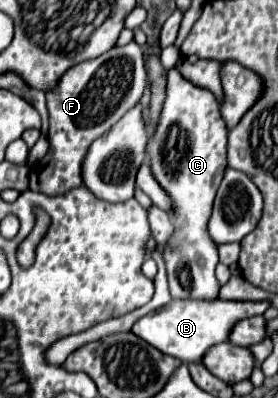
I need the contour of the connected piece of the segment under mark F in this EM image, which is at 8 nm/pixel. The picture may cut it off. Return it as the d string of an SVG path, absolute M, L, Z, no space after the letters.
M134 41L122 47L112 47L110 51L102 53L96 59L82 61L74 67L70 67L56 83L54 89L46 93L46 103L48 103L48 113L50 113L50 129L48 129L48 141L50 141L50 151L48 155L38 161L36 165L30 167L30 189L44 193L48 197L64 195L76 187L82 185L82 161L100 135L104 135L120 117L132 109L142 93L146 89L146 71L144 71L144 57L142 57L142 47L136 45Z

